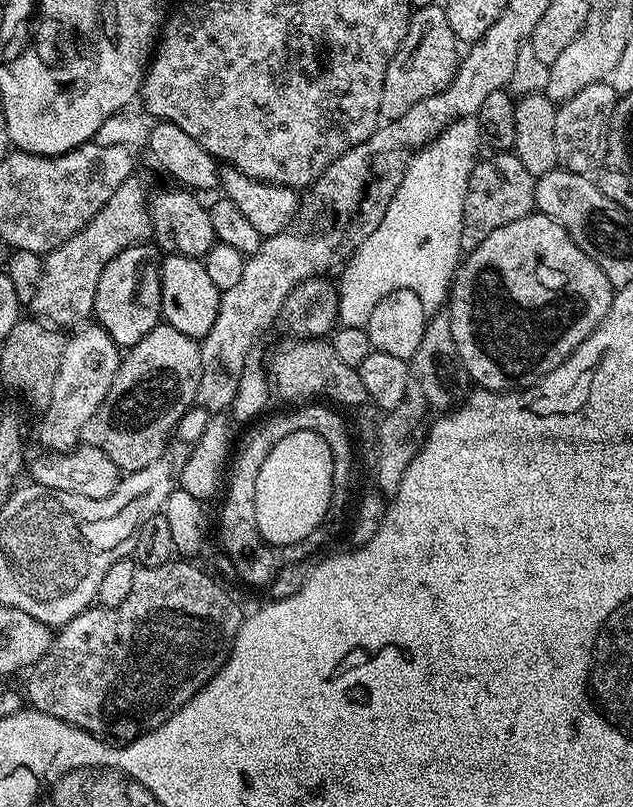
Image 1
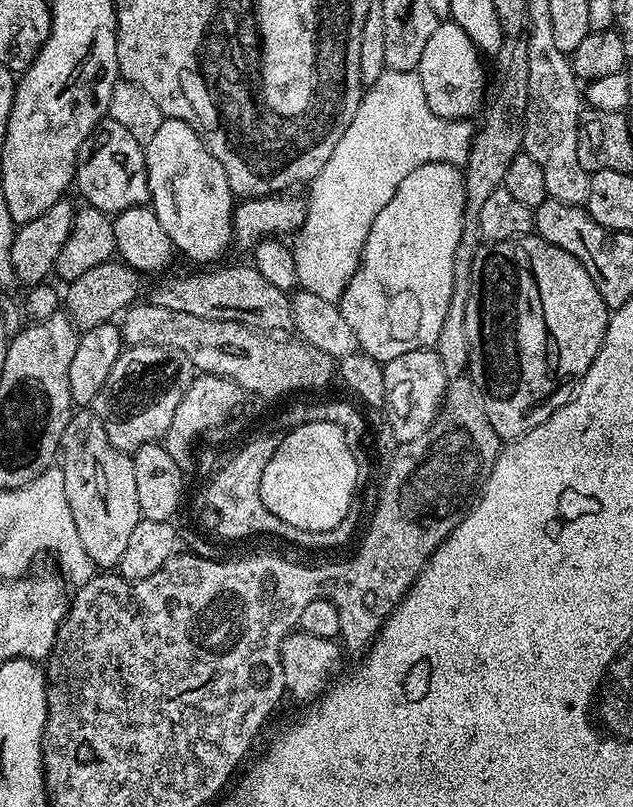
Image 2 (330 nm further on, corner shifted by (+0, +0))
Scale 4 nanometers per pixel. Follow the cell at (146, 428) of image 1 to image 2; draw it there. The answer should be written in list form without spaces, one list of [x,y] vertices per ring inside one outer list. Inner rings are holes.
[[[145,344],[137,348],[128,346],[118,362],[114,362],[110,378],[106,378],[90,408],[102,422],[113,446],[132,454],[144,444],[163,441],[174,410],[178,410],[178,402],[182,402],[182,394],[186,394],[193,378],[190,358],[178,350]]]

